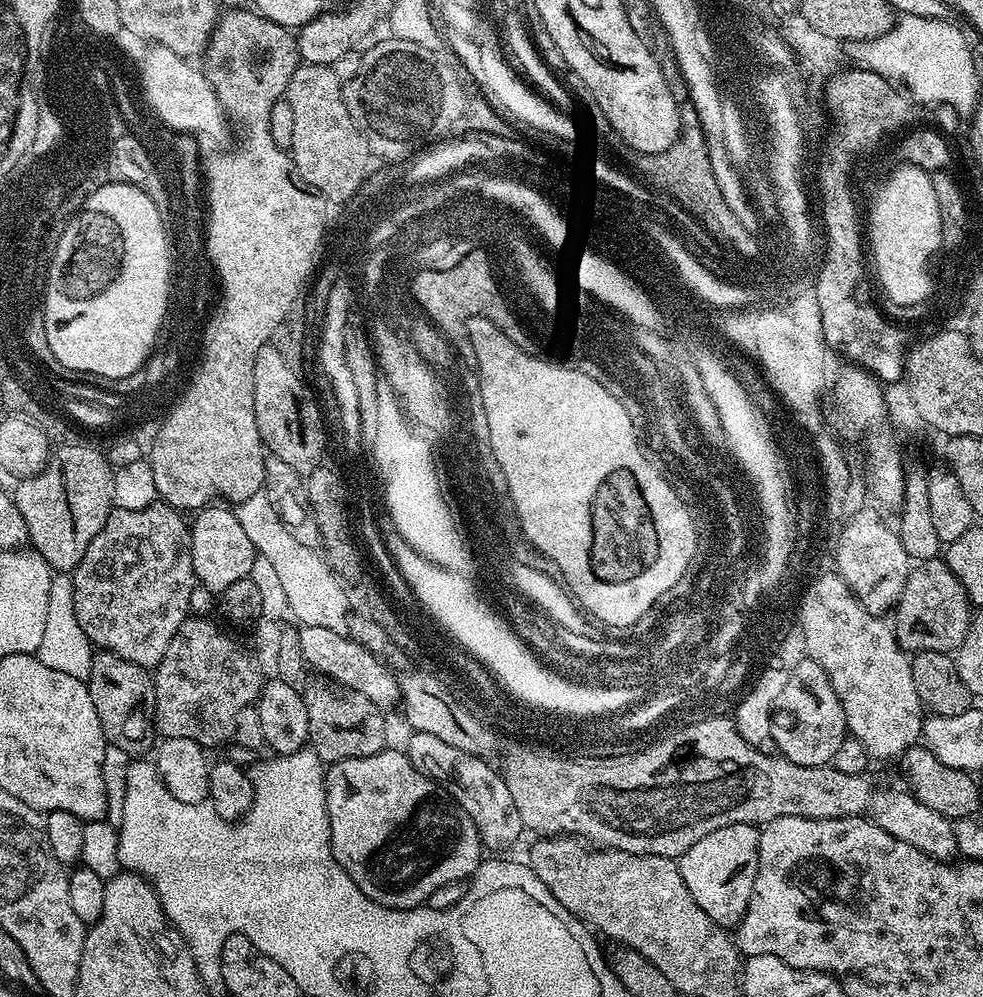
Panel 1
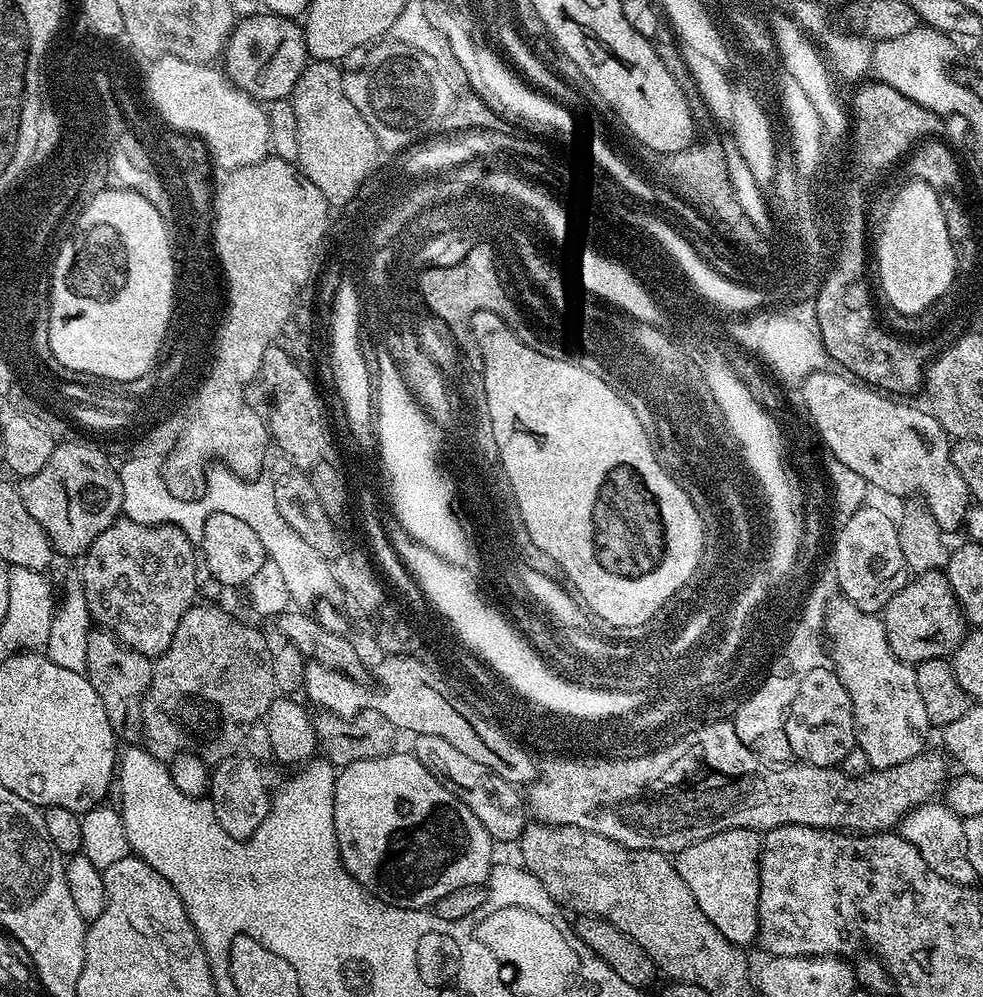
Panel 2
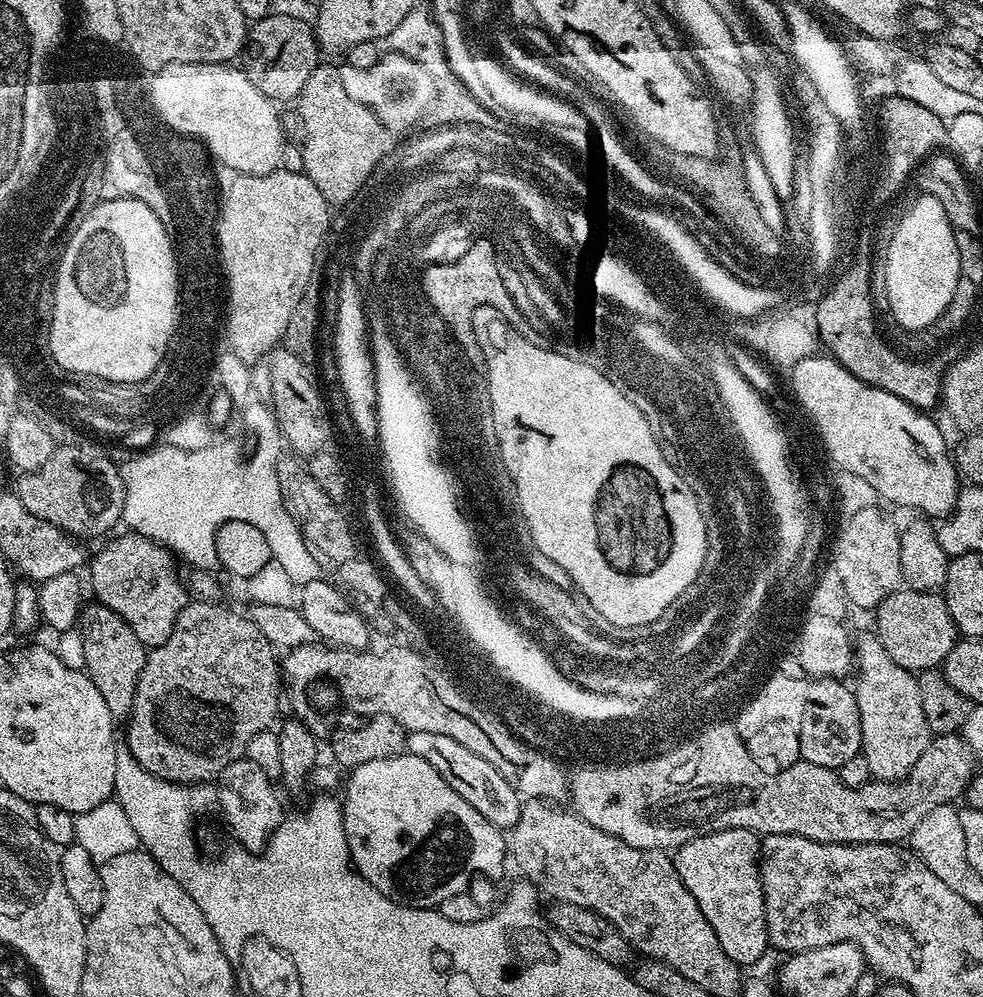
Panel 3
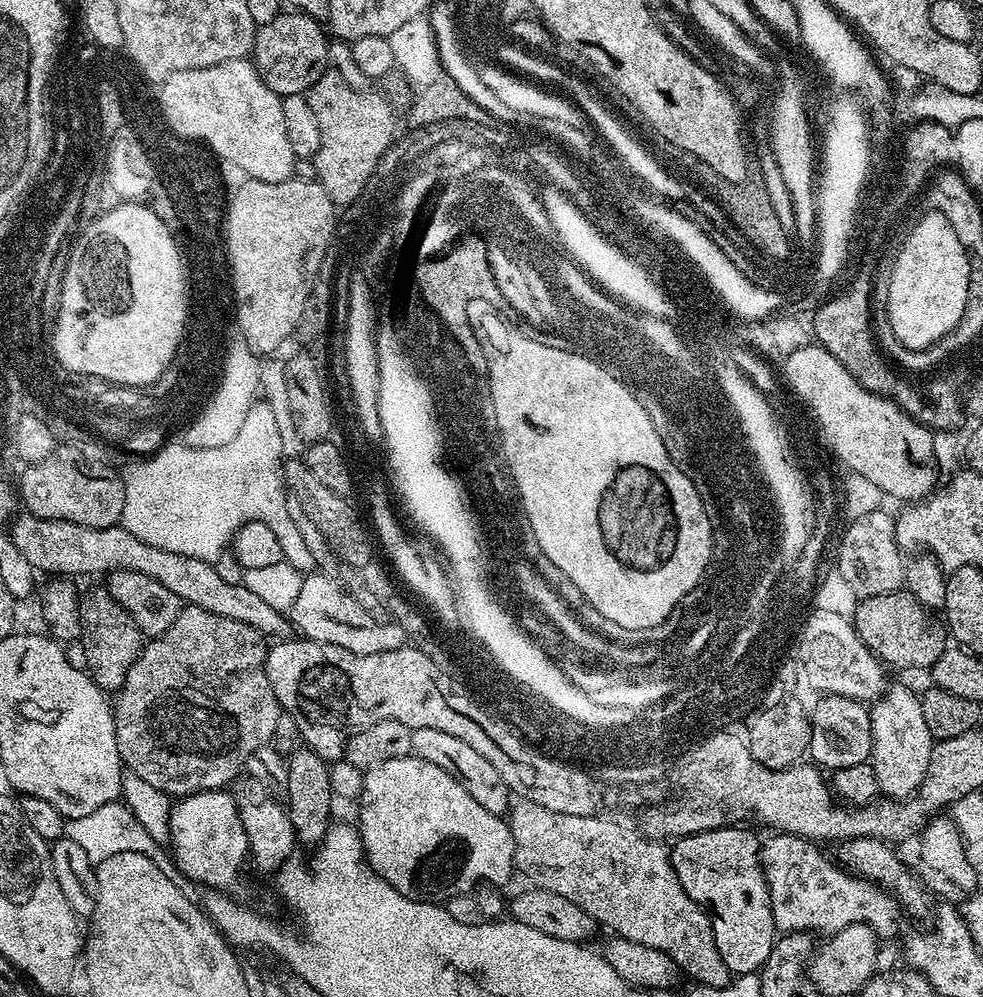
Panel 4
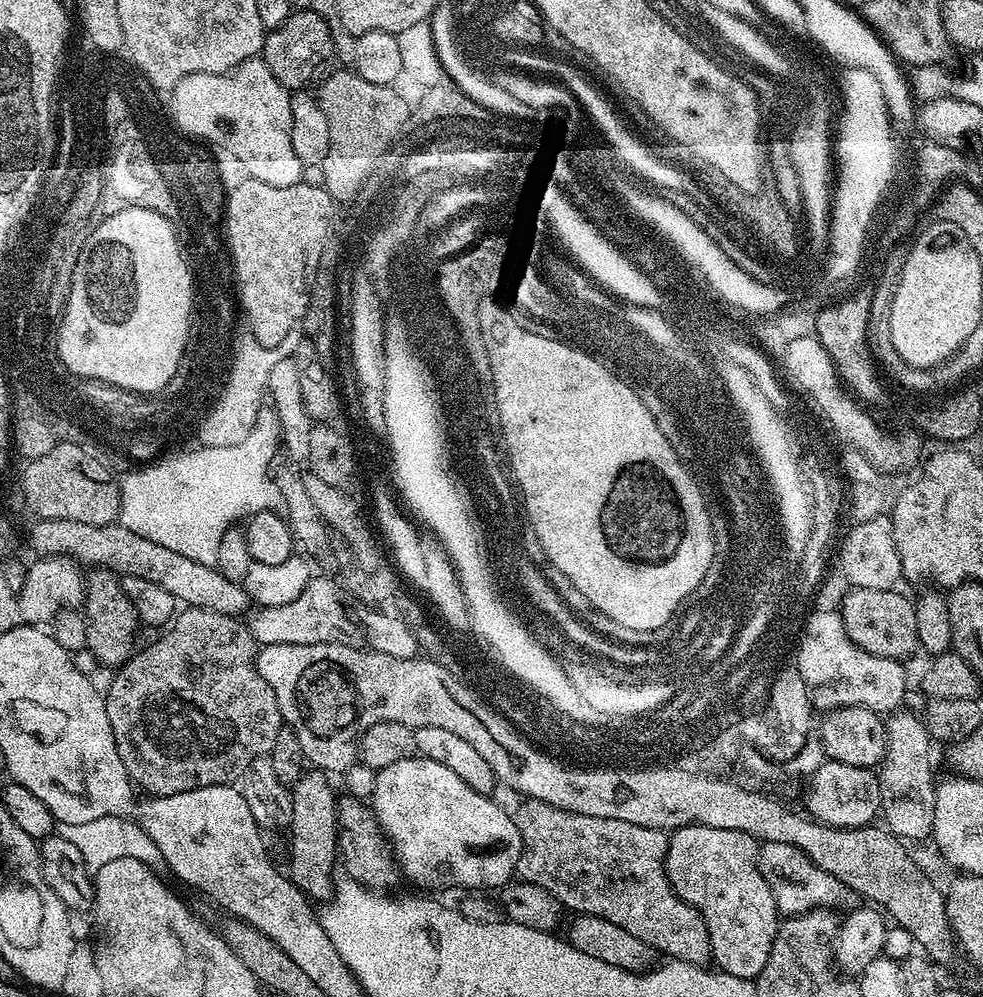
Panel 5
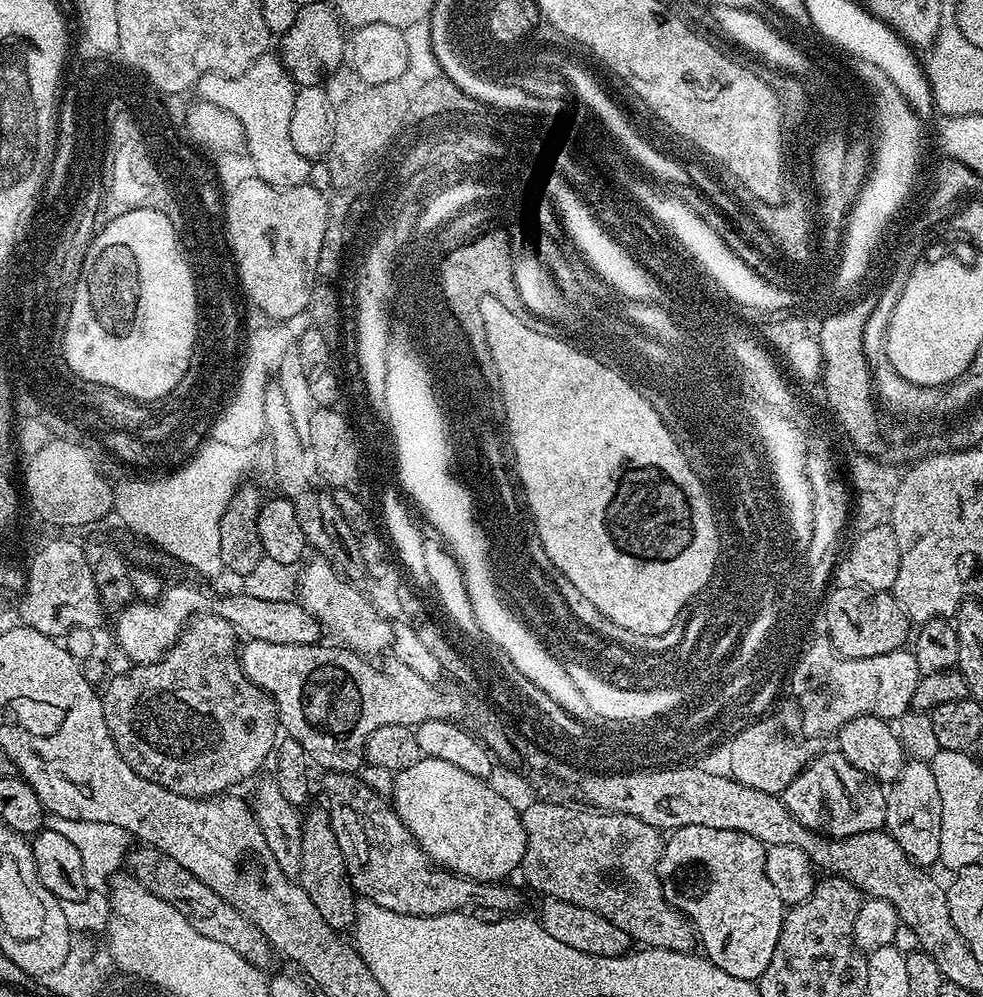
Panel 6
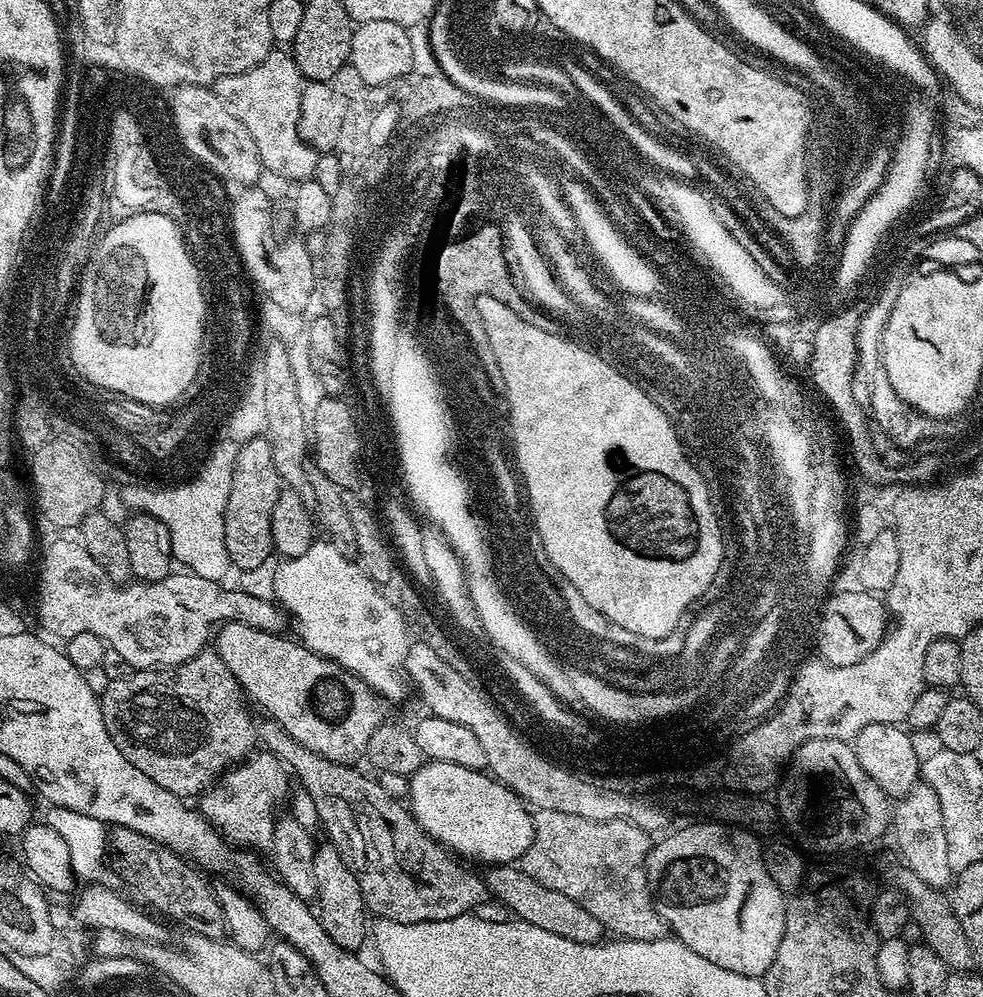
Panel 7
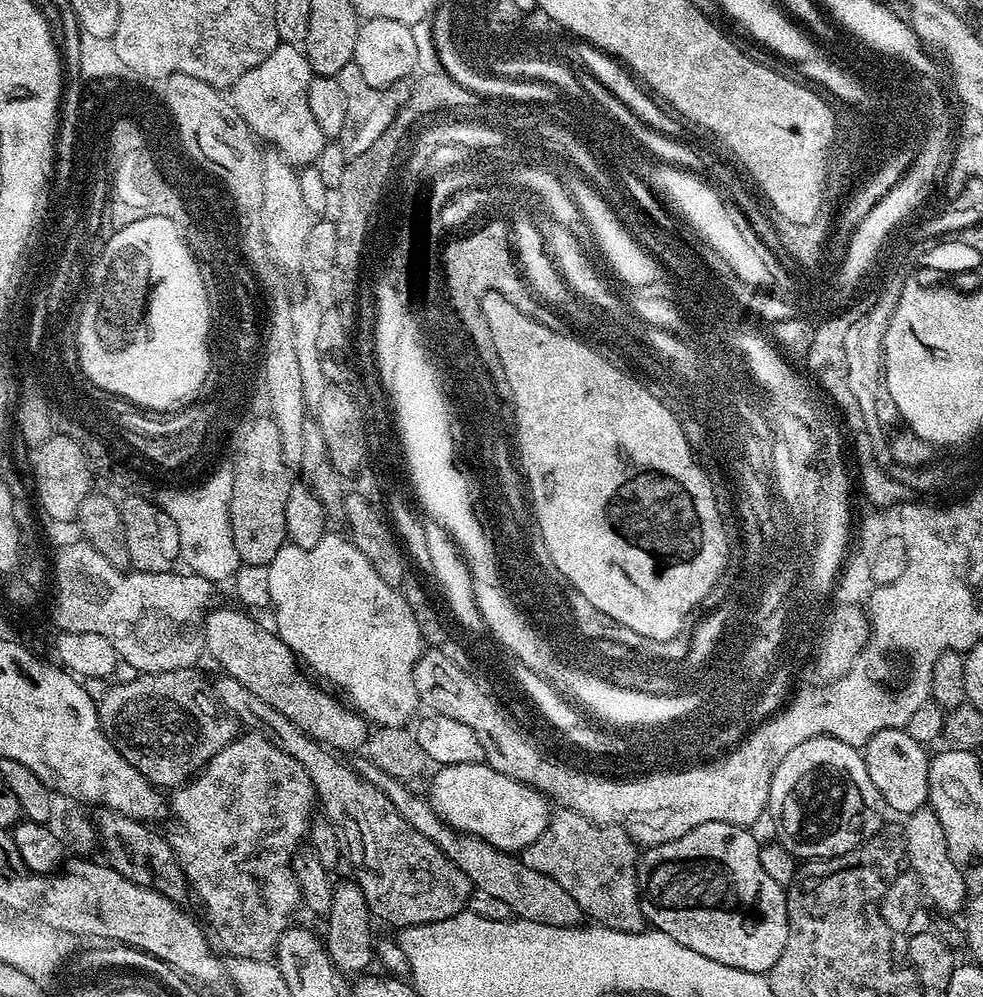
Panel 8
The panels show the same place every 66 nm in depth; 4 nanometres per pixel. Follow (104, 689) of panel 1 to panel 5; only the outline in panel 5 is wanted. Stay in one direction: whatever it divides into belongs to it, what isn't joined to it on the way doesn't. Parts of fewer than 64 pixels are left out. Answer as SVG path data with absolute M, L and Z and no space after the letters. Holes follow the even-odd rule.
M92 568L84 577L84 586L82 611L88 624L88 648L100 665L115 670L133 655L137 647L136 631L142 628L141 618L126 598L123 579L111 568Z

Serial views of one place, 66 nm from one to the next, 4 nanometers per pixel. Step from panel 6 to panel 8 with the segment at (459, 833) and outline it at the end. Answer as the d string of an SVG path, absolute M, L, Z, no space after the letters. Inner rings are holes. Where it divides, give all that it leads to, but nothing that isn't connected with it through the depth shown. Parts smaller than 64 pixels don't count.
M486 763L446 764L435 771L426 799L437 816L457 832L477 836L502 852L516 854L546 830L549 801L529 784L506 778L506 774L498 774Z

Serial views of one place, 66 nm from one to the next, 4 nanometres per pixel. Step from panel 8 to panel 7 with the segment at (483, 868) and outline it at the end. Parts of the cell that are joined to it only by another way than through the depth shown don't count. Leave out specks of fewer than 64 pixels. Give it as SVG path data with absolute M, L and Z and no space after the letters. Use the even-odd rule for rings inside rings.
M494 864L483 873L483 878L484 885L488 887L489 893L500 903L507 904L515 919L524 920L530 926L538 926L538 930L550 930L550 934L558 934L558 938L570 938L570 942L601 943L603 936L600 935L605 935L606 929L600 925L598 918L594 918L594 914L582 910L582 906L578 906L578 902L566 898L566 894L558 894L558 890L550 890L550 886L542 886L542 882L530 878L530 874L526 874L523 867L510 864Z

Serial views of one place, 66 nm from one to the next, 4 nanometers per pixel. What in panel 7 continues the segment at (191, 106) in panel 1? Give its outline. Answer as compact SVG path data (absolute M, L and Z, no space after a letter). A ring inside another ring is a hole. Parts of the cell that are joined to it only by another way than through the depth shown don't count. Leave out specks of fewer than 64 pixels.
M274 50L262 58L258 66L242 74L230 74L217 80L214 85L216 95L249 130L261 165L282 179L296 180L295 182L313 179L315 164L321 155L299 136L299 116L305 83L292 55L284 50Z

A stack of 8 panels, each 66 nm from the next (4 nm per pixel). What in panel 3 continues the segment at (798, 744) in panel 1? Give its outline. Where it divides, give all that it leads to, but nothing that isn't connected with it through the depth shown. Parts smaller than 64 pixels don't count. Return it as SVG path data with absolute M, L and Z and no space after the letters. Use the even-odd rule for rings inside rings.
M838 678L835 684L816 684L816 688L812 688L812 708L808 708L808 720L804 720L801 760L838 770L850 762L850 758L861 755L862 722L858 718L858 702L855 691L845 684Z

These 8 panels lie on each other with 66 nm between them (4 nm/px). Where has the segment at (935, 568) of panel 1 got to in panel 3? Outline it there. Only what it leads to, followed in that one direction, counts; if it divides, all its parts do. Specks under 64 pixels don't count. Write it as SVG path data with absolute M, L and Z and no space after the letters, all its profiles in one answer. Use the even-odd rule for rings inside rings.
M901 587L900 591L890 594L874 609L874 616L874 634L882 642L886 654L890 654L898 666L913 674L939 669L958 639L950 610L939 591L919 592Z

